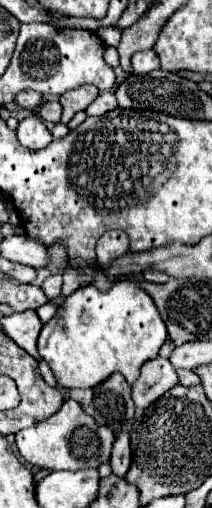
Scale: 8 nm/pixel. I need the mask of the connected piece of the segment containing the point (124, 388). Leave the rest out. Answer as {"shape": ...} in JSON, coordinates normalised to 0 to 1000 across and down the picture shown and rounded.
{"shape":[[[533,734],[524,746],[495,746],[486,754],[467,754],[458,762],[429,762],[429,766],[335,766],[335,781],[363,793],[382,793],[392,805],[410,809],[410,817],[429,817],[467,837],[524,841],[542,856],[561,856],[580,833],[627,825],[627,817],[637,817],[637,797],[618,785],[618,758],[590,750],[590,742],[571,734]]]}

